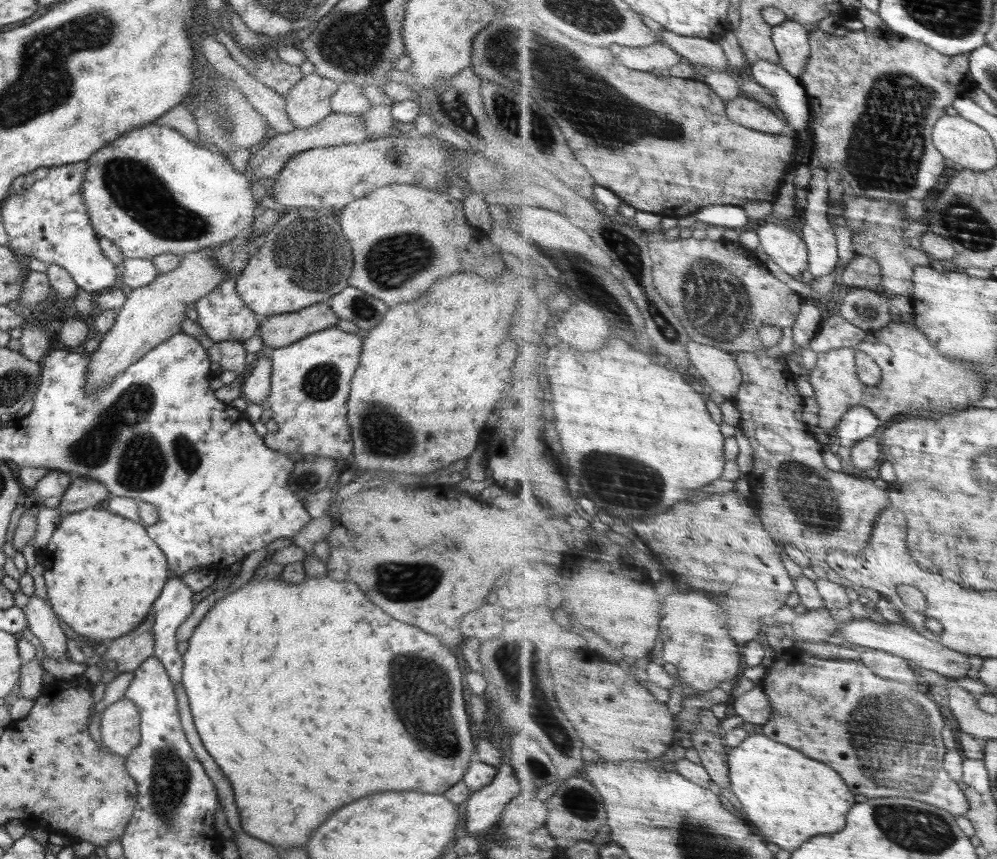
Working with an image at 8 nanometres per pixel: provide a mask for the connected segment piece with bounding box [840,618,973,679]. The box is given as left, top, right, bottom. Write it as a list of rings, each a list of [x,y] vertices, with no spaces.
[[[871,619],[853,620],[841,626],[840,634],[846,640],[860,646],[886,651],[909,659],[912,663],[936,671],[952,678],[968,678],[968,672],[973,668],[972,657],[969,654],[958,652],[941,642],[930,640],[914,627],[889,621],[888,624],[881,624]]]

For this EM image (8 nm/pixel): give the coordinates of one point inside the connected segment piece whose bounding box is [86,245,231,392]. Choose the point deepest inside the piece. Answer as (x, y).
(153, 313)

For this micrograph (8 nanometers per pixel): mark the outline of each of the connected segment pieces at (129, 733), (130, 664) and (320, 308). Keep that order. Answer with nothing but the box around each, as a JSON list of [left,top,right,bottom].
[[100,696,140,757],[102,614,154,672],[257,303,338,348]]

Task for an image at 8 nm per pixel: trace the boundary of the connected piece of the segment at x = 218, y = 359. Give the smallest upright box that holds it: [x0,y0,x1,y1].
[207,341,252,380]

